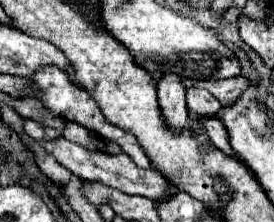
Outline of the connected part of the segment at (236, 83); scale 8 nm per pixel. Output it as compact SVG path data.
M230 77L230 79L218 79L218 81L198 81L200 87L210 91L220 103L232 103L242 91L252 87L252 81L246 77Z

